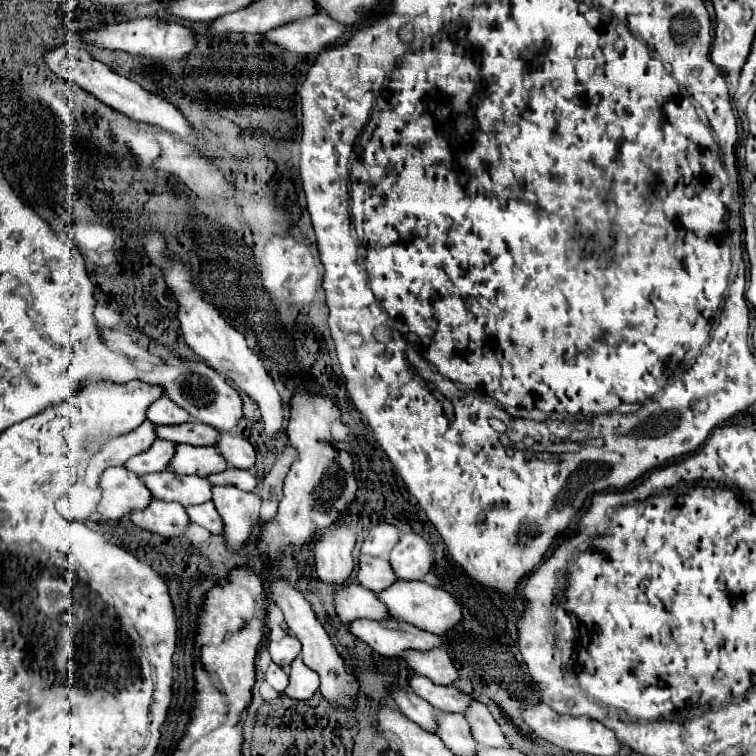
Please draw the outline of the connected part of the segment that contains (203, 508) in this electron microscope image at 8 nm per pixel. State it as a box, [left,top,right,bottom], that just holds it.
[186,501,222,535]

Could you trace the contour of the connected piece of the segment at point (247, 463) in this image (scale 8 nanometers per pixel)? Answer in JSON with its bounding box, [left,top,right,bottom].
[216,433,256,469]

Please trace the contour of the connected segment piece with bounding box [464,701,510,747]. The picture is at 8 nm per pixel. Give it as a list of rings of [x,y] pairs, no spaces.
[[[474,701],[468,707],[468,713],[464,713],[464,717],[466,717],[466,721],[472,729],[472,737],[476,737],[478,745],[484,745],[484,747],[510,747],[486,705]]]

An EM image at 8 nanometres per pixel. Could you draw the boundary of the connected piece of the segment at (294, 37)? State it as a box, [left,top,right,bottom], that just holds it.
[264,13,346,53]

